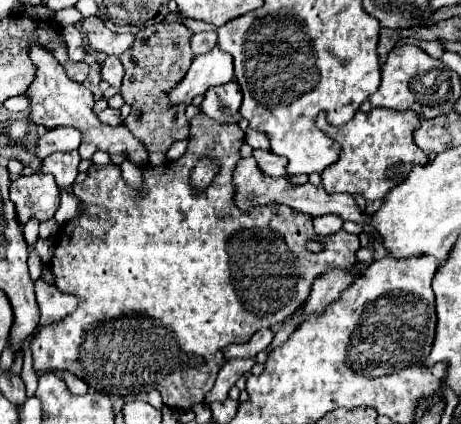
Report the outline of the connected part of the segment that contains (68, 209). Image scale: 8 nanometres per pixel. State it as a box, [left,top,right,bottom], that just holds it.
[57,192,81,225]

